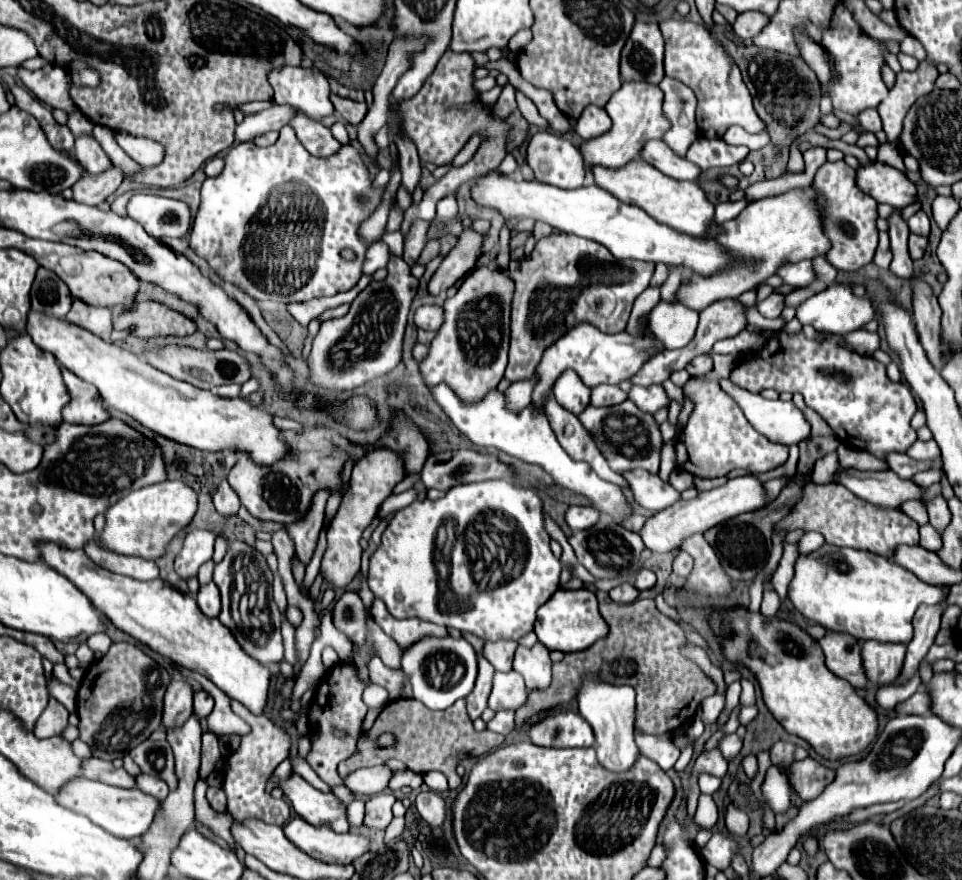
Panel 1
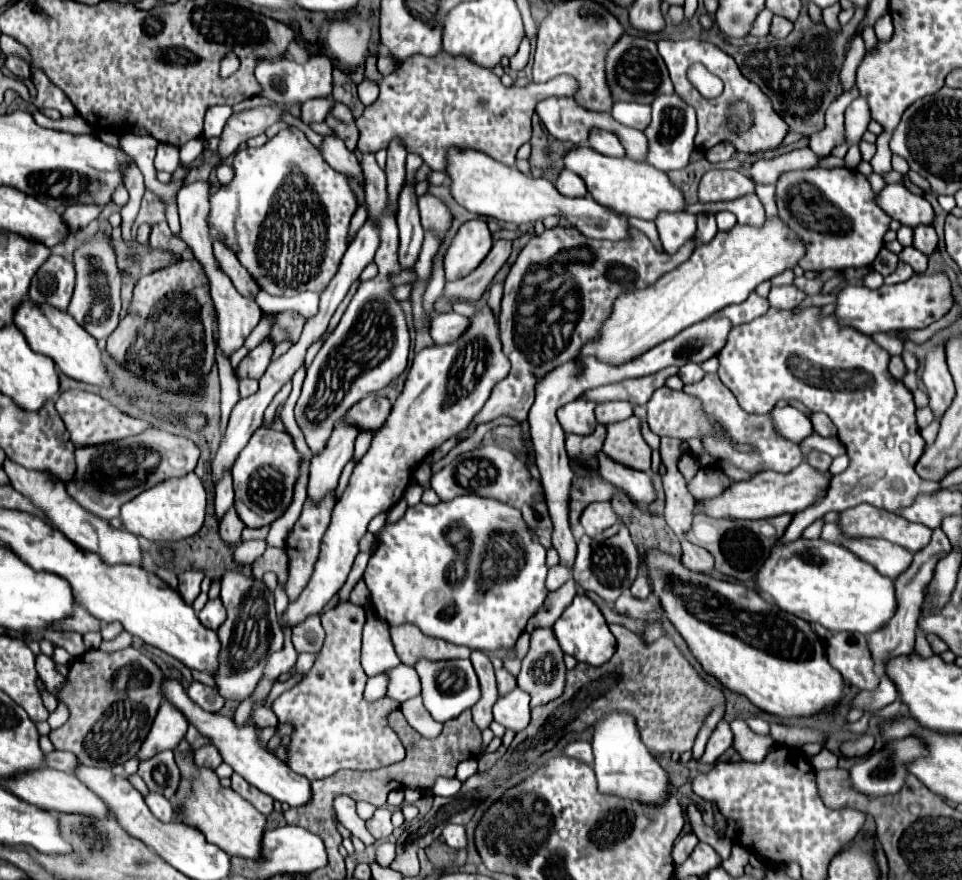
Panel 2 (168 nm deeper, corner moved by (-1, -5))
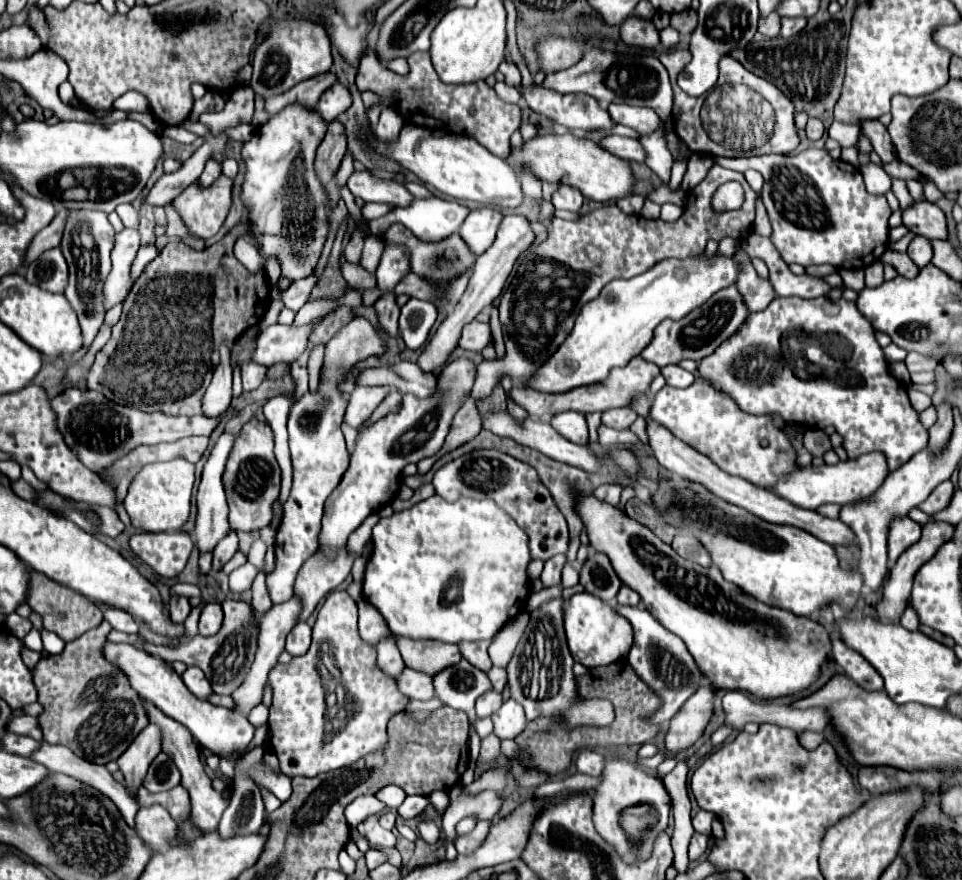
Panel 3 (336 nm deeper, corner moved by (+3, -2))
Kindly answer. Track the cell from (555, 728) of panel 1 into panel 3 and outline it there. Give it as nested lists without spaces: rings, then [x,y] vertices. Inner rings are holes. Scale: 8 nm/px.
[[[581,749],[581,751],[577,753],[575,767],[577,767],[579,773],[585,773],[585,775],[593,775],[593,777],[597,777],[599,771],[603,769],[603,757],[601,757],[597,751]]]

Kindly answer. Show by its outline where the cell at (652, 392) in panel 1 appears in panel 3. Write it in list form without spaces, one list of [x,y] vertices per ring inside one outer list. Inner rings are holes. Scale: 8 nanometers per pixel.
[[[693,383],[685,389],[675,389],[665,385],[649,407],[649,419],[667,427],[675,437],[683,439],[687,445],[695,447],[699,453],[713,459],[723,471],[739,475],[759,487],[771,487],[783,471],[795,471],[795,451],[789,441],[785,441],[783,431],[771,427],[767,415],[755,417],[737,407],[737,403],[717,393],[711,385]],[[761,439],[767,439],[769,445],[761,447]]]

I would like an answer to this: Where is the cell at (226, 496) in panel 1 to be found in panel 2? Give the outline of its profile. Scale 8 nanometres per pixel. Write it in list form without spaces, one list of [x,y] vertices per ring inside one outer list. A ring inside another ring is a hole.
[[[231,508],[219,524],[219,536],[221,536],[221,540],[225,540],[225,544],[229,544],[231,548],[237,548],[237,544],[241,542],[241,530],[243,528],[245,528],[245,524],[239,522],[235,508]]]

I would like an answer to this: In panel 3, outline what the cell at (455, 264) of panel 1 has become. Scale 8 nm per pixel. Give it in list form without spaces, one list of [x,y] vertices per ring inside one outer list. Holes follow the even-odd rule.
[[[491,207],[475,209],[467,215],[467,219],[463,221],[463,225],[459,229],[459,235],[465,241],[471,255],[479,257],[483,251],[487,251],[491,247],[501,219],[503,219],[503,215]]]

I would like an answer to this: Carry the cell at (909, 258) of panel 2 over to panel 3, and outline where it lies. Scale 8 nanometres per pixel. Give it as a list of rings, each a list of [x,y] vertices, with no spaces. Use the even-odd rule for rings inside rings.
[[[885,251],[885,253],[883,253],[883,257],[881,257],[881,261],[891,263],[891,265],[897,269],[897,273],[899,273],[899,275],[903,275],[903,277],[907,277],[907,279],[911,279],[911,277],[915,277],[915,275],[919,273],[919,267],[911,261],[911,257],[909,257],[907,253]]]

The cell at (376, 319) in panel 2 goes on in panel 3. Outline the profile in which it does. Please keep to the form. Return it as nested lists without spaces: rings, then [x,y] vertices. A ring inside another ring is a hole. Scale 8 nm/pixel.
[[[353,317],[351,321],[347,321],[345,325],[341,325],[337,329],[337,333],[325,343],[325,361],[319,373],[319,387],[317,391],[307,391],[299,401],[295,401],[295,405],[291,407],[289,413],[289,449],[291,449],[291,459],[293,459],[293,487],[291,487],[291,495],[285,503],[285,513],[281,519],[281,525],[277,529],[277,537],[275,537],[275,557],[277,557],[277,565],[275,571],[271,575],[267,575],[267,587],[269,587],[269,595],[273,603],[283,603],[287,599],[293,597],[293,585],[295,585],[295,577],[301,569],[301,565],[317,551],[317,535],[319,535],[319,527],[321,527],[321,517],[323,517],[323,503],[325,499],[331,495],[331,491],[339,485],[345,469],[349,467],[349,453],[345,449],[345,439],[341,433],[341,421],[345,415],[345,409],[349,405],[349,399],[345,397],[341,385],[347,381],[349,369],[353,365],[357,365],[363,359],[369,359],[373,355],[383,355],[387,353],[387,341],[385,341],[385,333],[381,331],[381,327],[371,325],[369,319],[365,317]]]

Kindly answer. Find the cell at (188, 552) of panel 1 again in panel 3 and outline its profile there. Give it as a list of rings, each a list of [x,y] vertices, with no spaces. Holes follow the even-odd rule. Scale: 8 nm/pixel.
[[[171,595],[169,613],[171,613],[171,619],[175,619],[175,623],[183,623],[185,617],[189,615],[189,611],[191,611],[191,605],[189,605],[187,597],[183,597],[183,595]]]

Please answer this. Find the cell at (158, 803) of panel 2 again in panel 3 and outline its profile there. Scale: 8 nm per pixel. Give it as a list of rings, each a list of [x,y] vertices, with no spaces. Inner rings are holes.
[[[159,803],[141,807],[137,813],[137,819],[135,819],[135,825],[137,825],[137,833],[141,835],[141,839],[155,853],[169,849],[167,843],[163,843],[163,839],[167,839],[167,835],[171,835],[171,831],[175,831],[175,827],[177,827],[177,823],[169,815],[169,811],[165,807],[161,807]]]

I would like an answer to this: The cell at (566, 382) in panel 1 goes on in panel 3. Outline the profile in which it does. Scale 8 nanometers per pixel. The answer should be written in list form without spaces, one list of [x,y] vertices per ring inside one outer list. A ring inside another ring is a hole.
[[[563,411],[553,415],[551,425],[555,427],[555,431],[559,431],[563,437],[571,439],[573,443],[587,443],[589,435],[587,435],[587,421],[585,415],[575,413],[575,411]]]

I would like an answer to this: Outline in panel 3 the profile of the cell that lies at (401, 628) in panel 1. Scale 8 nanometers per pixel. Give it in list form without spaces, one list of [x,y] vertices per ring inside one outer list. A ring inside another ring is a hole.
[[[397,635],[397,647],[407,667],[429,675],[439,673],[447,665],[455,665],[461,659],[459,647],[443,641],[415,641]]]

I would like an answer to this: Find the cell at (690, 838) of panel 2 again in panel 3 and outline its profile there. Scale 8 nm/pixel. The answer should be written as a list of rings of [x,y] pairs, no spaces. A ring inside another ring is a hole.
[[[699,811],[695,817],[693,817],[693,829],[697,833],[703,833],[703,835],[709,835],[711,833],[711,823],[713,823],[715,815],[709,813],[709,811]]]

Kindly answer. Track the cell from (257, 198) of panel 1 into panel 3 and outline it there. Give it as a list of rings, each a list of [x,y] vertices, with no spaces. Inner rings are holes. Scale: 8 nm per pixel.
[[[287,107],[287,111],[281,111],[279,115],[271,117],[269,123],[255,129],[253,139],[247,141],[241,149],[245,163],[245,181],[241,185],[241,221],[247,223],[247,235],[259,243],[263,257],[267,261],[275,259],[281,267],[281,277],[289,281],[297,281],[315,273],[329,233],[329,215],[333,207],[329,205],[327,191],[315,171],[315,151],[325,135],[325,129],[327,123],[323,123],[315,111],[303,111],[303,107]]]

